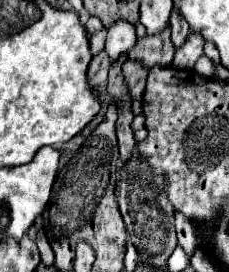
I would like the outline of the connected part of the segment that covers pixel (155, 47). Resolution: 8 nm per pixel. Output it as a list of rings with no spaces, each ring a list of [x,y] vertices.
[[[170,27],[162,31],[162,35],[146,35],[136,41],[134,49],[128,51],[130,59],[140,59],[144,67],[170,67],[172,57],[174,57],[174,45],[170,41]]]

